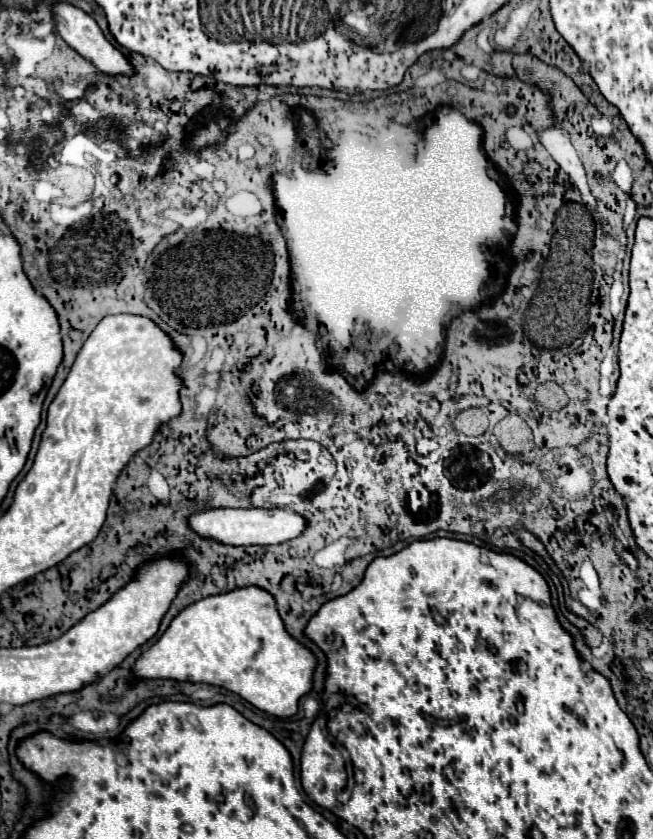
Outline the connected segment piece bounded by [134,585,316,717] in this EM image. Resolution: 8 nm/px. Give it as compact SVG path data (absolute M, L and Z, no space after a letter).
M248 585L188 605L174 617L166 633L142 653L134 665L134 675L138 675L138 679L176 679L224 687L268 715L290 717L298 709L298 699L312 687L314 665L314 655L286 633L274 595L258 585Z

